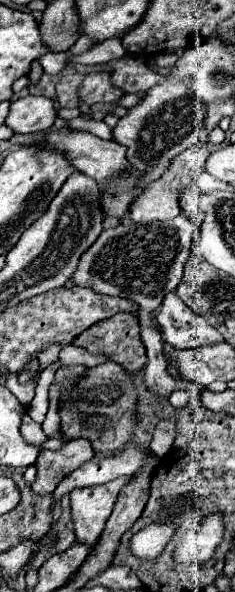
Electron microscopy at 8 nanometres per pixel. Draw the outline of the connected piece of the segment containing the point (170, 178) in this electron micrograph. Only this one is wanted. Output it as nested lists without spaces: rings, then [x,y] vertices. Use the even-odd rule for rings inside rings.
[[[192,145],[188,151],[184,151],[182,155],[178,155],[176,159],[170,161],[170,167],[166,169],[166,173],[156,179],[154,183],[150,183],[150,191],[140,193],[132,205],[130,205],[130,219],[134,223],[152,223],[152,221],[168,221],[176,215],[180,215],[180,205],[178,205],[178,191],[186,185],[190,185],[190,181],[194,181],[202,171],[204,171],[204,163],[208,157],[208,149],[204,145]]]

